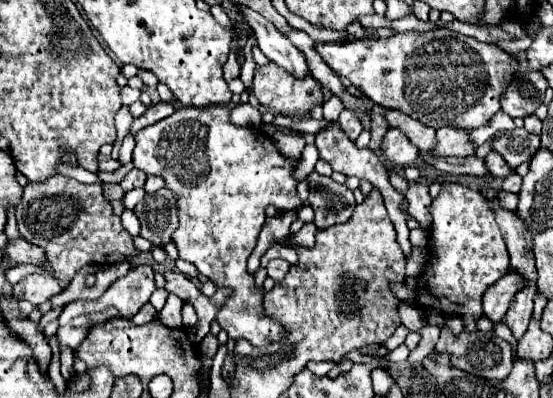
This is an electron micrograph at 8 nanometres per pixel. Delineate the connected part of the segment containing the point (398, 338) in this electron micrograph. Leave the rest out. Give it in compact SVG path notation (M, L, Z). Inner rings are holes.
M400 325L400 329L396 329L394 335L392 335L388 341L384 341L382 345L384 345L388 351L394 351L398 345L404 343L404 337L406 337L406 335L408 335L408 329L406 329L404 325Z

